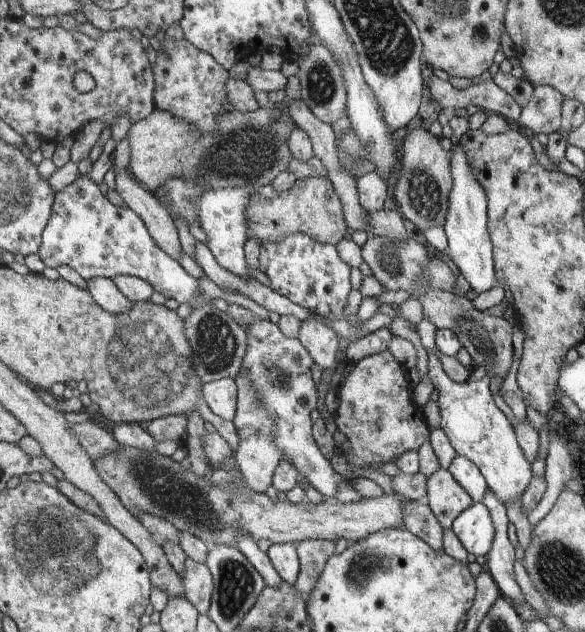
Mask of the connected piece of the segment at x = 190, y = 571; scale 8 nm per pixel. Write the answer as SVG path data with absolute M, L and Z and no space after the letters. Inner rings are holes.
M187 557L182 582L185 584L183 596L194 603L200 615L207 615L214 587L213 577L207 565Z

